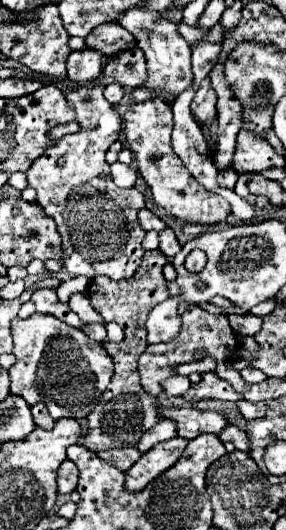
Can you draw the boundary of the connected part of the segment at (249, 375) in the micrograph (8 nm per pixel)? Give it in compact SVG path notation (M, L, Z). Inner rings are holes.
M243 368L243 370L241 370L241 378L243 378L247 384L255 384L255 382L263 382L267 376L265 376L261 370L255 370L255 368Z

